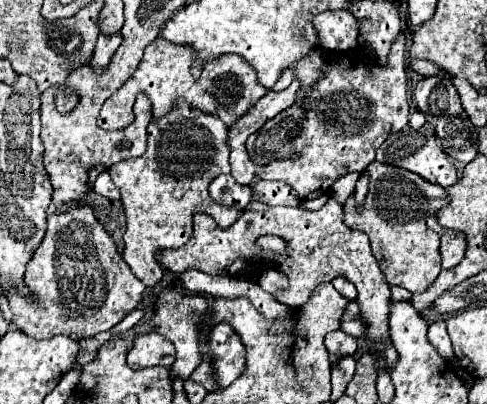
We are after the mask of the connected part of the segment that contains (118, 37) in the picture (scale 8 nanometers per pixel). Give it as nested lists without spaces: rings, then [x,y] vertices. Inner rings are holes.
[[[100,33],[98,37],[98,43],[96,43],[96,49],[94,49],[94,55],[92,55],[92,65],[96,67],[104,67],[106,61],[112,59],[112,55],[116,53],[116,49],[120,47],[122,43],[122,33],[114,33],[114,35],[106,35],[106,33]]]

